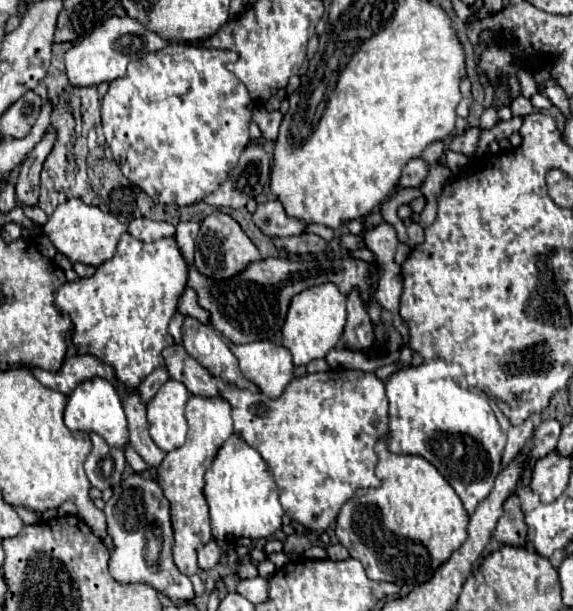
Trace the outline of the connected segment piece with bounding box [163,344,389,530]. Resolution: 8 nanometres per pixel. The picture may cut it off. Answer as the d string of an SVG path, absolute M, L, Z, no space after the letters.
M173 344L163 352L167 362L167 372L171 380L179 380L187 386L191 394L197 396L215 396L221 394L233 408L233 424L235 434L239 434L251 448L255 448L273 470L279 500L285 512L299 524L311 530L325 530L339 514L341 506L359 490L359 488L377 488L381 482L375 476L377 454L373 450L373 440L377 444L379 436L387 430L387 406L389 400L385 396L385 386L373 372L359 370L329 370L321 374L307 374L303 378L295 378L283 396L277 400L269 400L261 392L239 390L237 386L227 386L221 378L213 376L207 368L203 368L195 358L187 356L181 344Z

